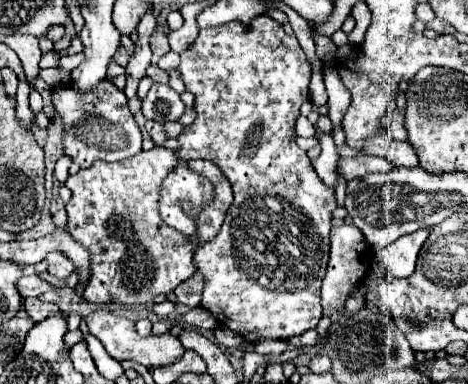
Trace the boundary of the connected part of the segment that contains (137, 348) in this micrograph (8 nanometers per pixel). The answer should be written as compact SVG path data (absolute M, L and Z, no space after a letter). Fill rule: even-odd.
M95 311L85 321L87 321L87 327L89 327L89 333L95 335L103 343L107 353L117 361L129 359L129 361L135 361L135 363L145 365L145 367L163 367L163 365L175 363L185 351L183 345L179 343L179 339L173 337L171 333L139 337L133 321L129 321L127 317L121 317L121 315L113 315L109 311Z

